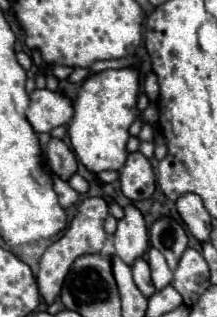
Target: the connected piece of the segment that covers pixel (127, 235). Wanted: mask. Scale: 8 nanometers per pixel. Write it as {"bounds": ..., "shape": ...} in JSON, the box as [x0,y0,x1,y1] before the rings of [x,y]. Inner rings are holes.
{"bounds":[112,206,149,264],"shape":[[[136,206],[124,208],[124,218],[118,220],[118,228],[112,236],[114,254],[126,264],[132,264],[140,258],[149,247],[148,230],[142,212]]]}

